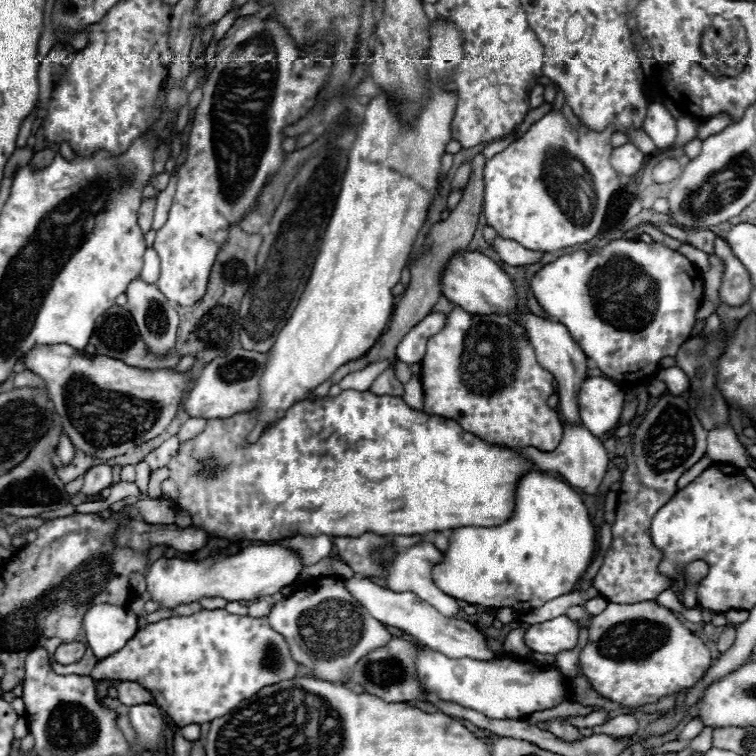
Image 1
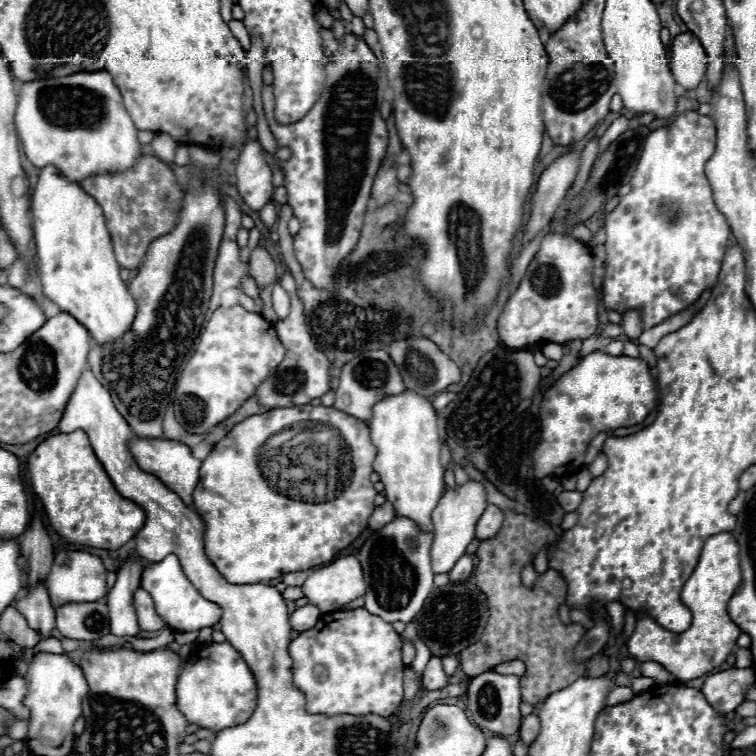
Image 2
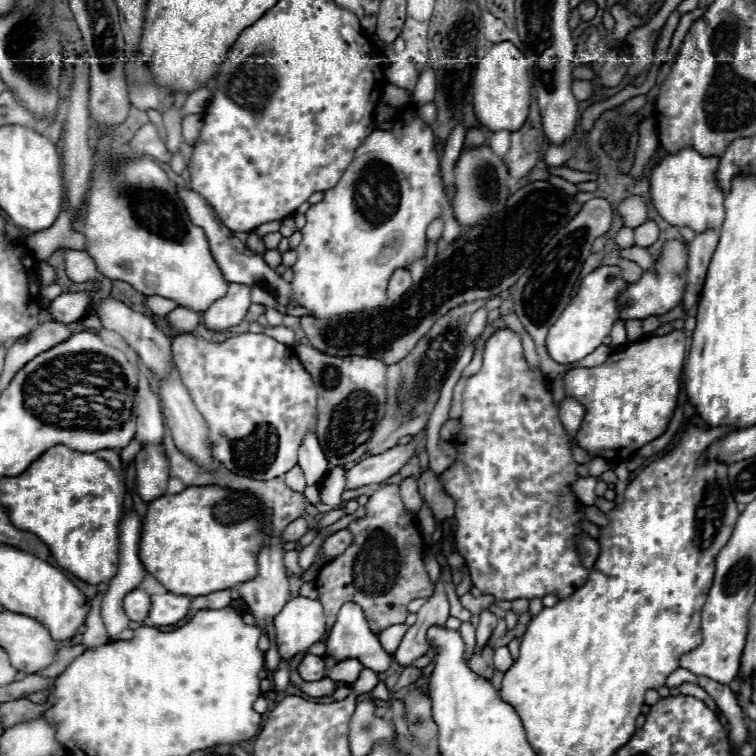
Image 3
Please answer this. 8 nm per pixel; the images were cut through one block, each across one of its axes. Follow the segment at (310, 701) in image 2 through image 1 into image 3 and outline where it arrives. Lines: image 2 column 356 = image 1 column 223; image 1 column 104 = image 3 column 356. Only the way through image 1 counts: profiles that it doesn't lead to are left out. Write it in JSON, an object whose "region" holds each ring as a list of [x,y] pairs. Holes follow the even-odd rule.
{"region":[[[348,658],[348,660],[342,660],[340,664],[336,664],[336,666],[332,668],[332,672],[330,672],[328,678],[332,678],[332,680],[342,680],[342,682],[350,682],[350,684],[352,684],[352,682],[358,680],[362,668],[364,668],[364,666],[362,666],[360,660]]]}

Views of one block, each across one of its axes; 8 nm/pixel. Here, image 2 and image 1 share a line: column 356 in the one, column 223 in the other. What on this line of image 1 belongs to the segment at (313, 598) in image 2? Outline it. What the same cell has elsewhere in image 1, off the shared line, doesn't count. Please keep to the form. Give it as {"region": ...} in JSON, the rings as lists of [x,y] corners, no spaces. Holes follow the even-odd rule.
{"region":[[[255,544],[240,550],[232,558],[216,560],[214,564],[186,562],[180,558],[160,558],[146,572],[146,588],[152,600],[160,602],[160,608],[174,608],[178,604],[196,602],[202,596],[218,596],[228,602],[234,600],[256,600],[260,596],[270,596],[280,592],[280,588],[290,586],[300,570],[304,568],[298,552],[284,548],[280,544]]]}

